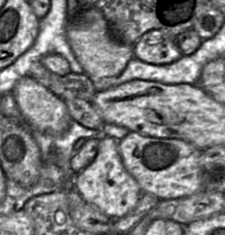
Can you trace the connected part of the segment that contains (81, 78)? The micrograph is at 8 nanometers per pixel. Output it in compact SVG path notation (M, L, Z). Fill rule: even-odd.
M41 61L31 66L29 75L63 100L83 99L92 103L97 93L93 82L85 73L71 71L61 76L47 69Z

